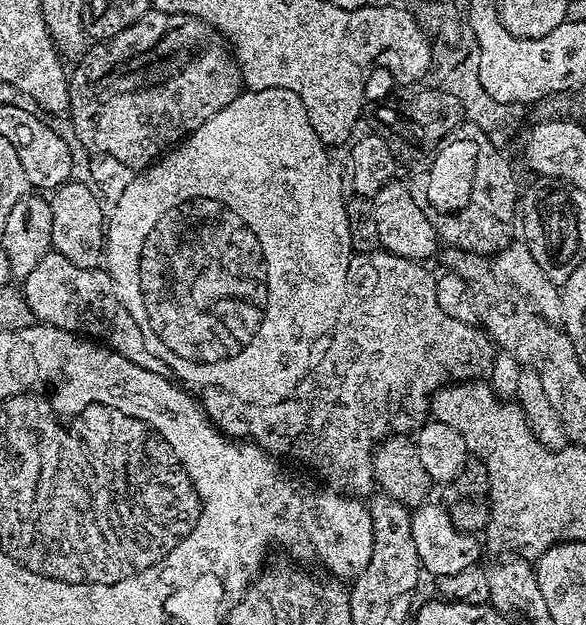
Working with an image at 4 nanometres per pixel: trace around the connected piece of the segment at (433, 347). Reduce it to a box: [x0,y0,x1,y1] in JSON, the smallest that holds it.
[200,250,496,494]

